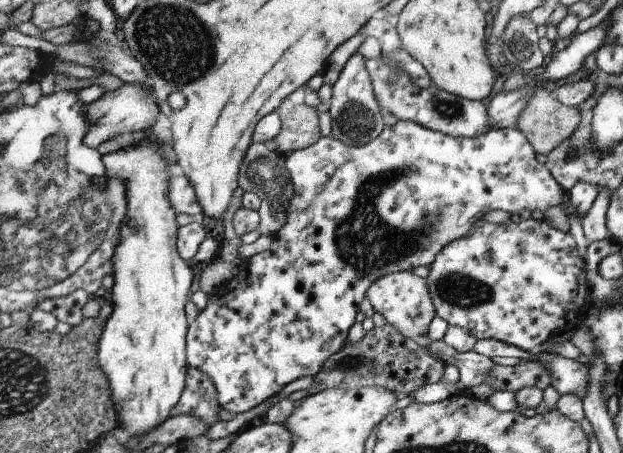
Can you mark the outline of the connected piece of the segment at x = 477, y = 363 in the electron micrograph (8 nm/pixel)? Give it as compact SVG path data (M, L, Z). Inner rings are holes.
M474 349L455 355L455 365L459 369L459 383L467 391L470 387L481 385L487 379L487 373L493 369L496 359L491 359Z

